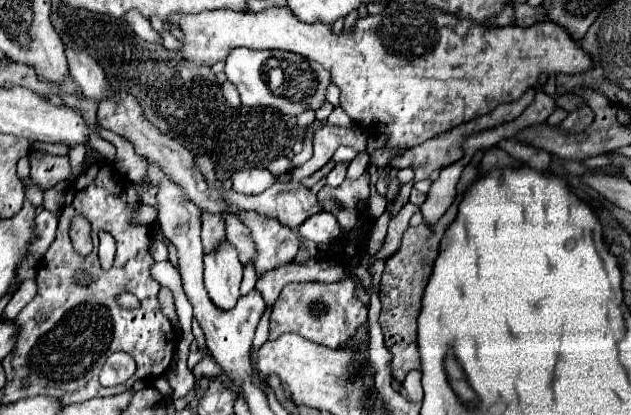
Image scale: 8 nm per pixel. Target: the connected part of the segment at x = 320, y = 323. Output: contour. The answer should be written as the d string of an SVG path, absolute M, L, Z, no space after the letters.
M352 277L340 283L290 283L282 289L274 303L270 317L270 337L276 339L282 333L298 333L304 339L322 343L330 349L338 349L352 339L358 325L366 321L366 305L356 297L356 283Z

